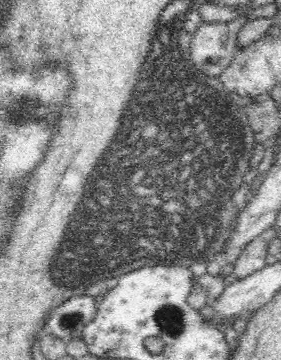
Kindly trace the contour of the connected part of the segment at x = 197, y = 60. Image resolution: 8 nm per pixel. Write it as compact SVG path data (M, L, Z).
M239 16L229 22L201 22L189 48L195 67L203 71L206 76L220 78L222 72L231 65L237 54L237 36L239 36L239 30L248 21L247 16Z

